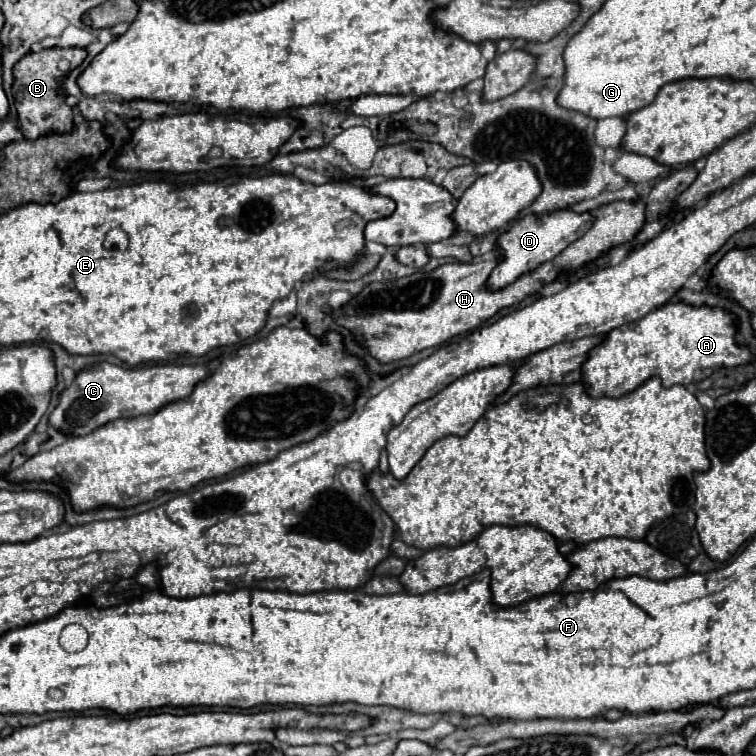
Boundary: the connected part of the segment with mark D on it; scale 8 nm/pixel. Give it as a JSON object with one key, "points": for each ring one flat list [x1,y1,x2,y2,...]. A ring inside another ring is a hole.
{"points":[[562,209,558,213,550,213,550,215,542,215,542,217,520,217,512,229,508,233,502,233,498,239,498,247,502,249,504,261,496,265,494,273,490,275,488,285,492,289,500,289,504,285,514,283,520,275,536,269,538,265,554,259,556,255,560,255,572,241,576,241,578,237,584,235,584,231,592,225,592,217,590,213,574,213,570,209]]}

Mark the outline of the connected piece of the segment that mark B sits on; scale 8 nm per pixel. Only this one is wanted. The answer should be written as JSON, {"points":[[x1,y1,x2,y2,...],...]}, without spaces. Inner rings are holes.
{"points":[[42,49,38,53,28,53,14,67,14,99,20,115,20,131,26,139,38,139,50,133,70,133,74,129,74,109,66,105,66,97,60,93,60,83,68,77,72,69,82,65,86,59,86,49]]}

